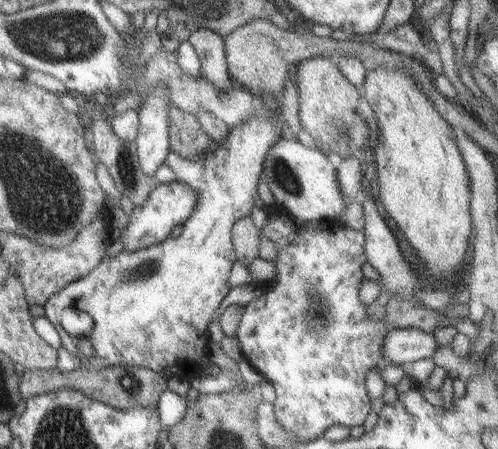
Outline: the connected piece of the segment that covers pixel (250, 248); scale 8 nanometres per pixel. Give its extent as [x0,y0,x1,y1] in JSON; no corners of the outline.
[231,216,262,267]

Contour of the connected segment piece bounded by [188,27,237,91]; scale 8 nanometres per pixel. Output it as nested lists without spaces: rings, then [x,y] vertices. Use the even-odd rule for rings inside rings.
[[[197,28],[188,38],[197,50],[201,62],[201,76],[216,89],[229,91],[237,86],[227,68],[227,58],[223,36],[209,28]]]

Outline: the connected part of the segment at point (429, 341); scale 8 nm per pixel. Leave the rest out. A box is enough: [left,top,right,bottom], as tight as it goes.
[381,327,441,365]

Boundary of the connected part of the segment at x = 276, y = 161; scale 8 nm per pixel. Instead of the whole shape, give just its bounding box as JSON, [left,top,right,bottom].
[261,137,348,223]

